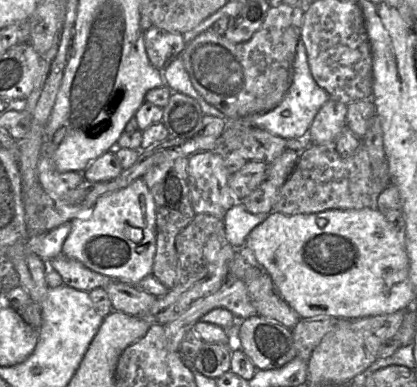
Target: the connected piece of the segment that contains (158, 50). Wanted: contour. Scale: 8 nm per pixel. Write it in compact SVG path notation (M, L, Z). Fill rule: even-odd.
M152 26L144 31L144 44L150 63L163 71L185 49L183 34Z

